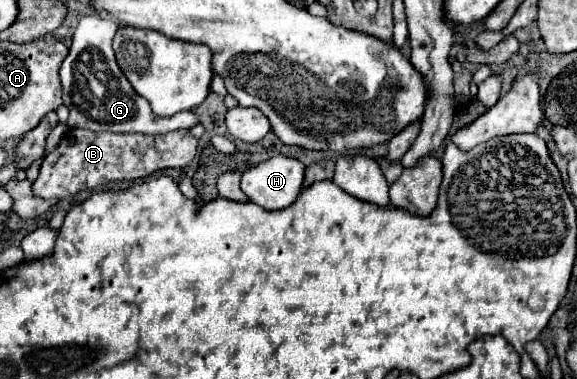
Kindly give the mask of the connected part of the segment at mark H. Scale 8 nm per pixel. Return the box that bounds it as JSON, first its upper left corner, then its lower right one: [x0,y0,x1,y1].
[242,155,304,209]

